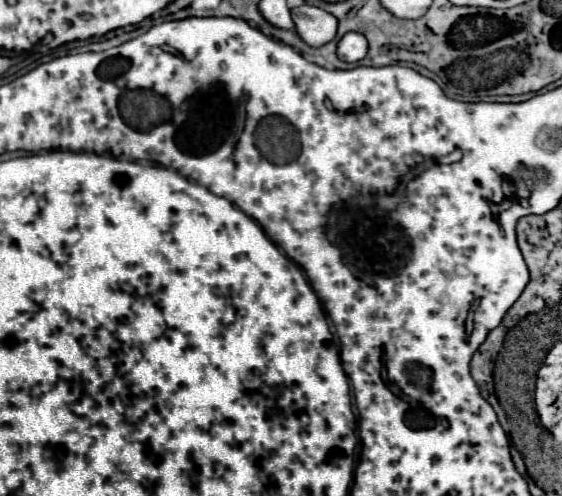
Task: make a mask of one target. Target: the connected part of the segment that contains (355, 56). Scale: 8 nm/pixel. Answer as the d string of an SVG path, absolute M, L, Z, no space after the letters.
M346 33L338 41L338 57L348 63L356 63L364 59L368 53L368 41L362 33Z

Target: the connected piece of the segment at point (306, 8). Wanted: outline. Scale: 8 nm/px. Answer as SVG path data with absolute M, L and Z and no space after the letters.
M300 5L292 9L292 19L296 23L296 31L304 43L310 47L322 47L336 37L338 21L324 9L312 5Z

